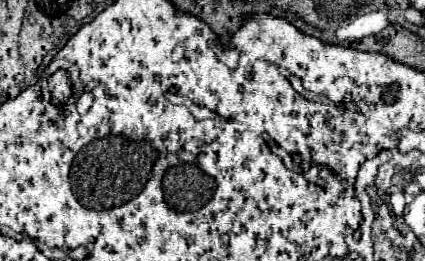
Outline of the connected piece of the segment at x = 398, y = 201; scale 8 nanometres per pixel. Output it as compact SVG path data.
M390 193L390 205L392 206L393 212L396 216L403 216L404 218L404 210L406 207L405 196L403 193Z

